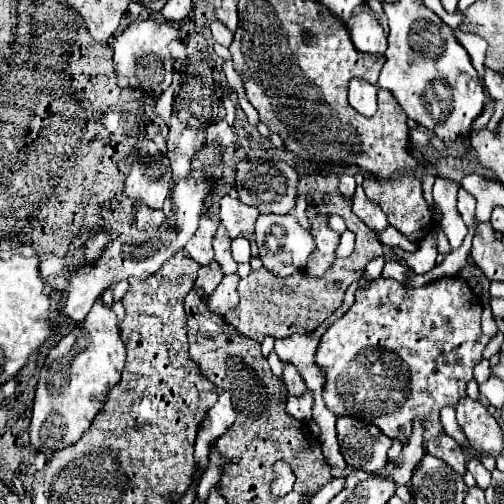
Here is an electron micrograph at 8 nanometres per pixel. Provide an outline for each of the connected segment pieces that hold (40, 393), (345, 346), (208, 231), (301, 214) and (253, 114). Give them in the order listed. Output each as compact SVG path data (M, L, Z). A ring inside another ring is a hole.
M100 297L78 329L82 329L86 335L74 333L72 329L72 333L62 337L58 345L50 349L44 367L40 369L30 423L30 441L36 451L48 457L76 443L92 425L94 417L106 401L108 391L120 381L120 371L126 359L116 313L112 307L106 307Z
M442 277L442 279L436 279L432 281L430 285L424 285L420 289L406 289L402 283L394 281L394 279L374 279L370 281L370 287L368 289L358 289L356 291L356 301L354 305L350 307L350 311L338 319L328 331L326 335L322 337L322 343L318 347L318 363L326 369L326 385L324 385L324 401L328 405L328 409L338 415L338 417L344 417L344 415L358 415L362 419L366 419L368 423L380 427L380 431L388 437L396 437L400 439L402 443L406 443L406 437L412 433L412 419L418 417L424 421L426 425L426 433L424 437L436 437L436 433L442 433L442 423L440 423L440 409L444 405L452 405L456 407L458 405L458 399L462 395L466 395L466 383L472 379L472 369L476 363L482 361L482 351L486 347L486 343L490 341L482 329L480 329L480 315L482 315L482 305L480 305L480 299L478 295L470 289L470 285L460 279L460 277Z
M202 213L202 219L199 221L199 227L188 245L184 247L188 251L188 255L198 261L200 265L208 265L210 261L214 261L214 251L212 247L212 239L216 233L216 225L212 223L212 219Z
M298 195L298 197L296 197L294 217L298 219L298 223L300 223L304 229L308 229L308 227L310 227L310 225L308 225L308 217L306 217L306 199L304 199L304 195Z
M238 96L237 101L239 102L240 107L243 109L248 122L256 127L256 125L258 125L258 123L260 122L258 112L252 105L250 105L245 96Z

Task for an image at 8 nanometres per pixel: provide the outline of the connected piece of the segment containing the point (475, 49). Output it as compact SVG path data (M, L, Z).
M456 29L455 36L468 52L472 65L478 72L480 80L484 75L484 59L487 50L487 43L478 35L464 33Z

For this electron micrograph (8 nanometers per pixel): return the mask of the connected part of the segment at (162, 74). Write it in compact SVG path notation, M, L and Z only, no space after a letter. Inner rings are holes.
M154 19L132 23L116 41L114 41L114 65L116 73L128 79L132 89L140 89L152 97L158 97L164 89L170 87L176 71L174 61L168 51L168 43L178 39L178 29L172 23L160 23Z

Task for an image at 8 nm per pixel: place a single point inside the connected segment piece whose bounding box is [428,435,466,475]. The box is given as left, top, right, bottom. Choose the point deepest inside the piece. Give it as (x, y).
(444, 447)

